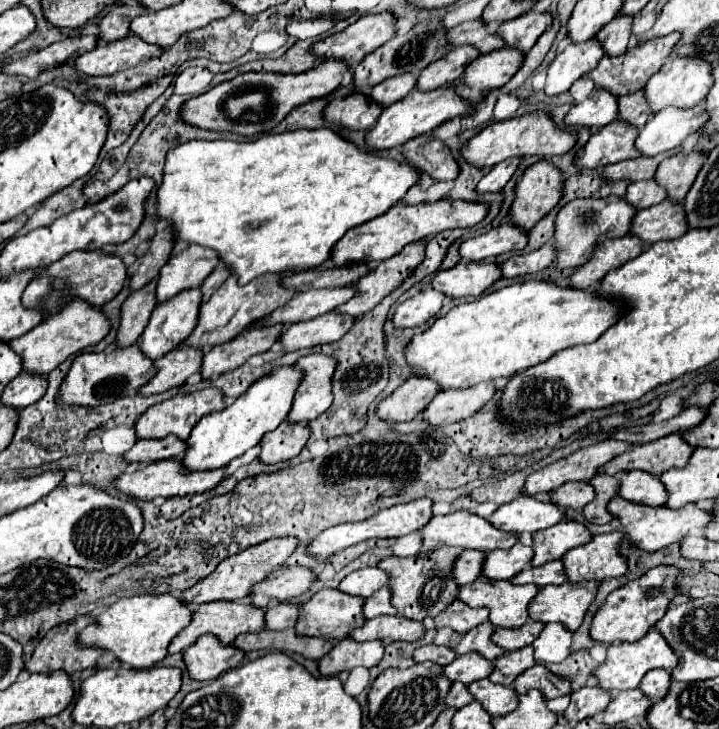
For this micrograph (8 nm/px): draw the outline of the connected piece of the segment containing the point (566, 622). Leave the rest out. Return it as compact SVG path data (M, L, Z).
M597 582L543 586L539 594L529 602L529 618L537 622L559 622L569 632L575 632L583 616L597 594Z

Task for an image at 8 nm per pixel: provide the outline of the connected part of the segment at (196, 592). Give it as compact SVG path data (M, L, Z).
M273 538L267 540L259 546L251 546L235 556L225 558L215 572L211 572L207 578L199 580L195 586L191 586L189 590L185 590L181 594L181 602L189 604L203 604L203 602L213 602L213 600L239 600L249 596L249 590L253 584L261 582L269 572L277 570L283 566L283 562L289 558L289 554L297 548L297 540L295 538Z

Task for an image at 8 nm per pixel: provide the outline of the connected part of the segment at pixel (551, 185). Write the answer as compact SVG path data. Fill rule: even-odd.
M539 160L529 166L517 182L517 196L511 206L511 224L531 230L543 216L547 216L563 198L563 172L547 162Z

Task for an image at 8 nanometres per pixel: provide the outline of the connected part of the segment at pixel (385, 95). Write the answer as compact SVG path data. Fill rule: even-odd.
M399 74L393 78L387 78L385 82L379 82L373 92L371 98L383 106L389 106L397 100L401 100L403 96L409 94L409 90L413 90L417 84L417 76L415 74Z

